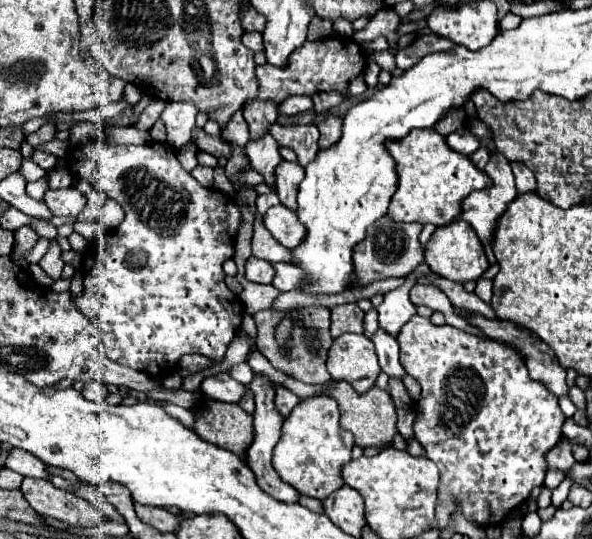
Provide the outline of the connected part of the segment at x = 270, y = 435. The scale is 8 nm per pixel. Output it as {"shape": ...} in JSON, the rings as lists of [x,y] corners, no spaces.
{"shape":[[[256,374],[254,380],[250,382],[250,390],[256,396],[256,410],[254,410],[254,440],[246,450],[246,462],[252,468],[252,472],[256,472],[256,478],[260,480],[260,486],[264,488],[264,492],[272,492],[272,496],[276,496],[276,500],[298,500],[298,492],[296,488],[288,486],[278,472],[272,466],[272,450],[280,438],[280,428],[282,428],[282,416],[276,412],[274,408],[274,396],[272,392],[264,392],[264,388],[260,388],[260,380],[266,380],[266,376]]]}

